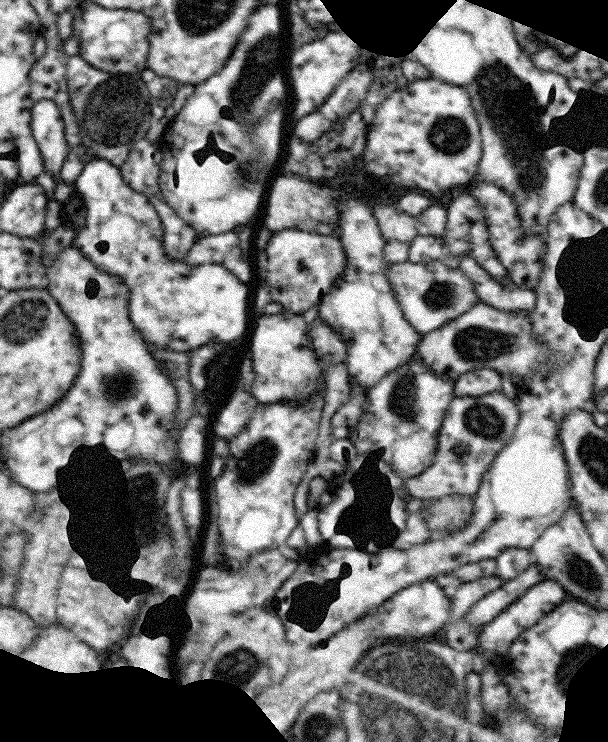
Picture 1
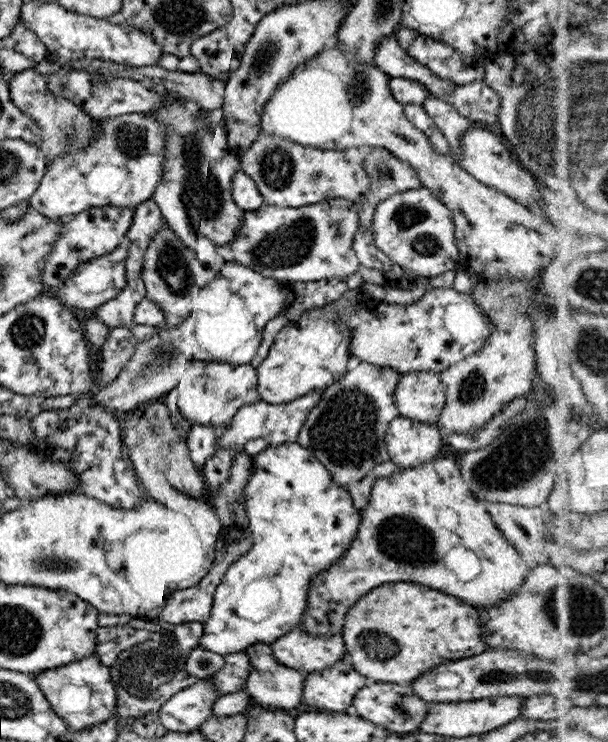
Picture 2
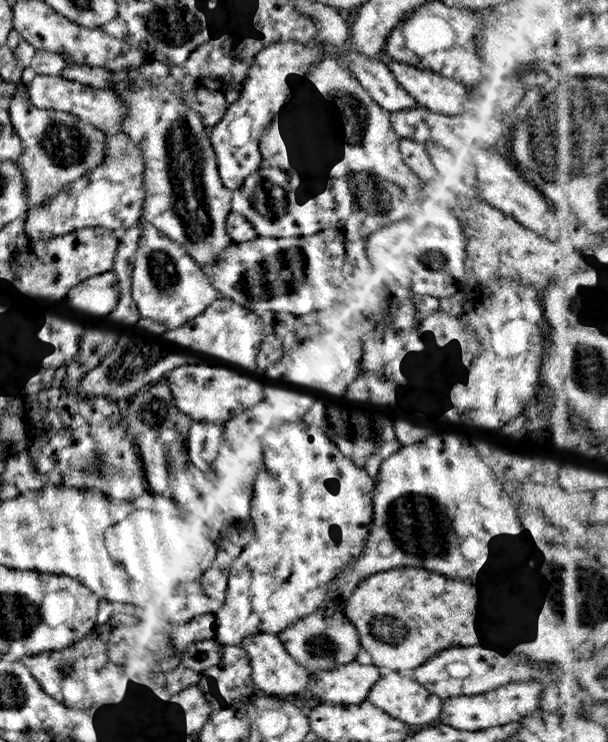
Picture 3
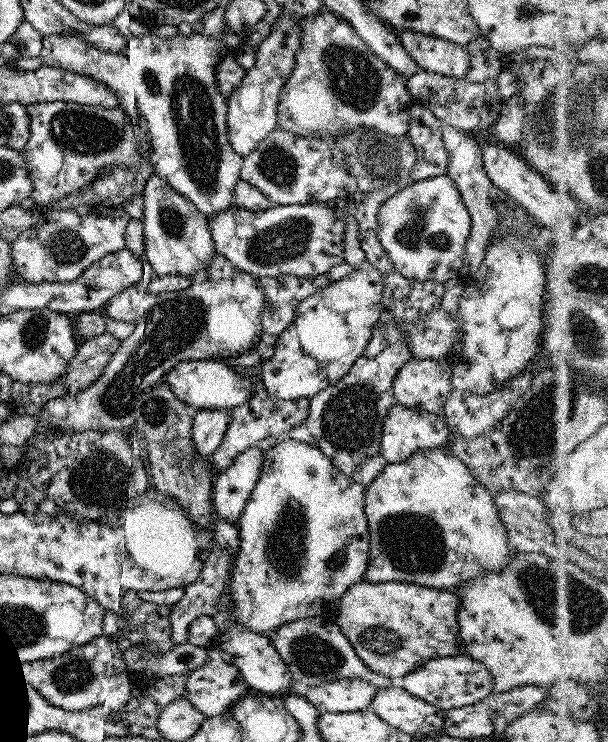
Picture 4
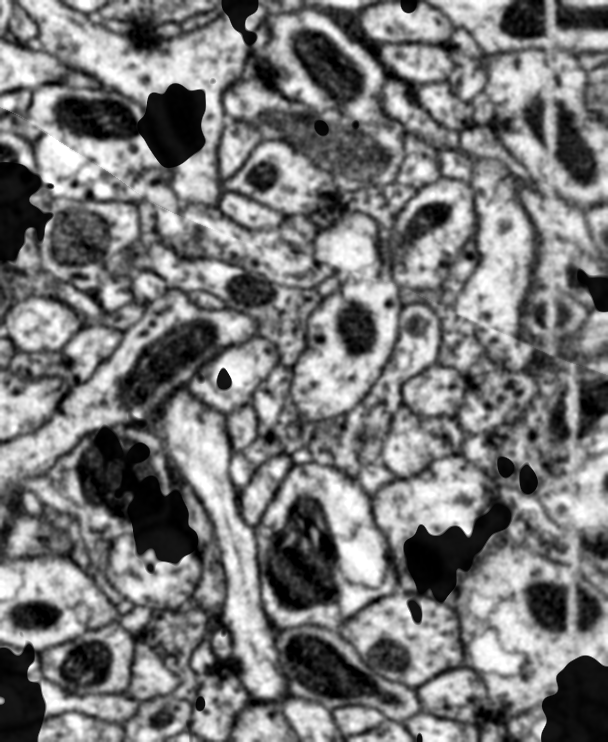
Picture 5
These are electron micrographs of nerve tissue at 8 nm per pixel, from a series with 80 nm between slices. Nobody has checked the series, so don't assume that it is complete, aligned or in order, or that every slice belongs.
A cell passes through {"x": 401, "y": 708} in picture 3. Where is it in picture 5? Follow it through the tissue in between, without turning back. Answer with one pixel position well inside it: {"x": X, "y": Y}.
{"x": 441, "y": 738}

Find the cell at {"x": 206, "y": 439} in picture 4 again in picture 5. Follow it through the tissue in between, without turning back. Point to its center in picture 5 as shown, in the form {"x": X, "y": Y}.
{"x": 241, "y": 429}

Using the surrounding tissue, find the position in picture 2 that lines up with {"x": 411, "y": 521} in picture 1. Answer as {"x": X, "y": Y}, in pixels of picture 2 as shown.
{"x": 396, "y": 191}

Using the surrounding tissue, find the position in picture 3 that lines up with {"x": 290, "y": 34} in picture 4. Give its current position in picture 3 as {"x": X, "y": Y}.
{"x": 282, "y": 69}

